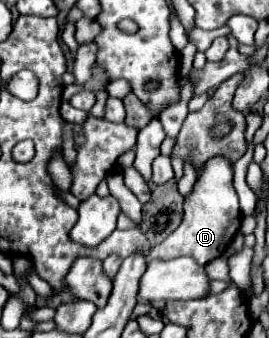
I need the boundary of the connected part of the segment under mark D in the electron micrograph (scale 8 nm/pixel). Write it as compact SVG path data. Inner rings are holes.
M211 158L211 162L203 166L193 192L185 200L183 222L175 232L171 232L171 236L163 244L151 248L147 260L151 258L171 260L179 256L191 256L201 266L205 266L207 262L219 258L225 252L239 226L241 226L241 210L237 192L233 188L233 164L229 164L225 158Z

